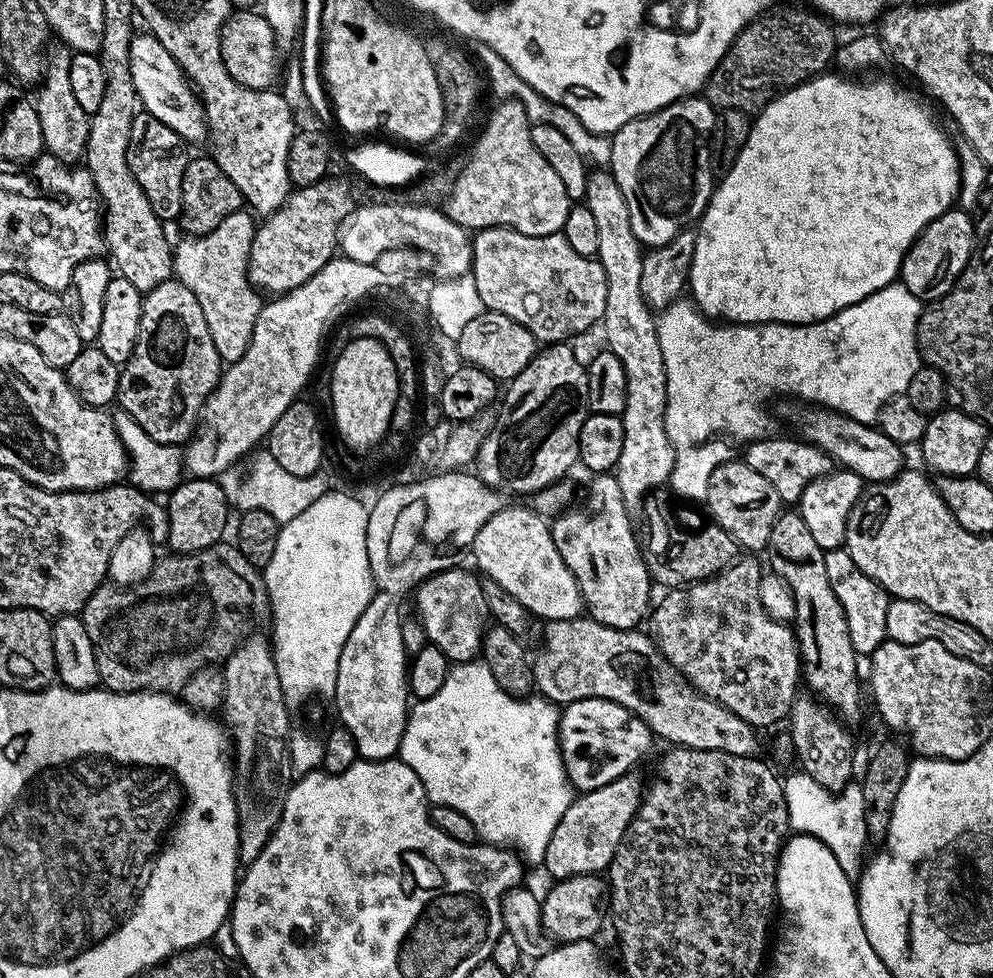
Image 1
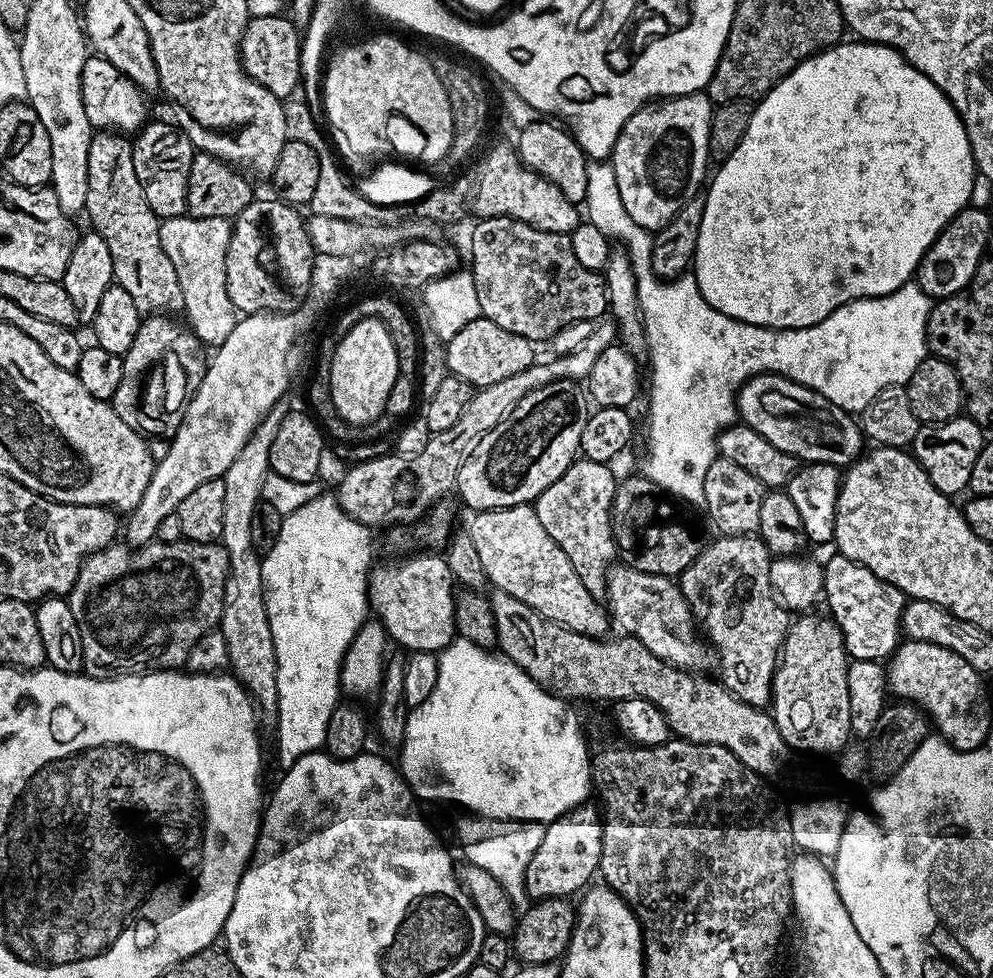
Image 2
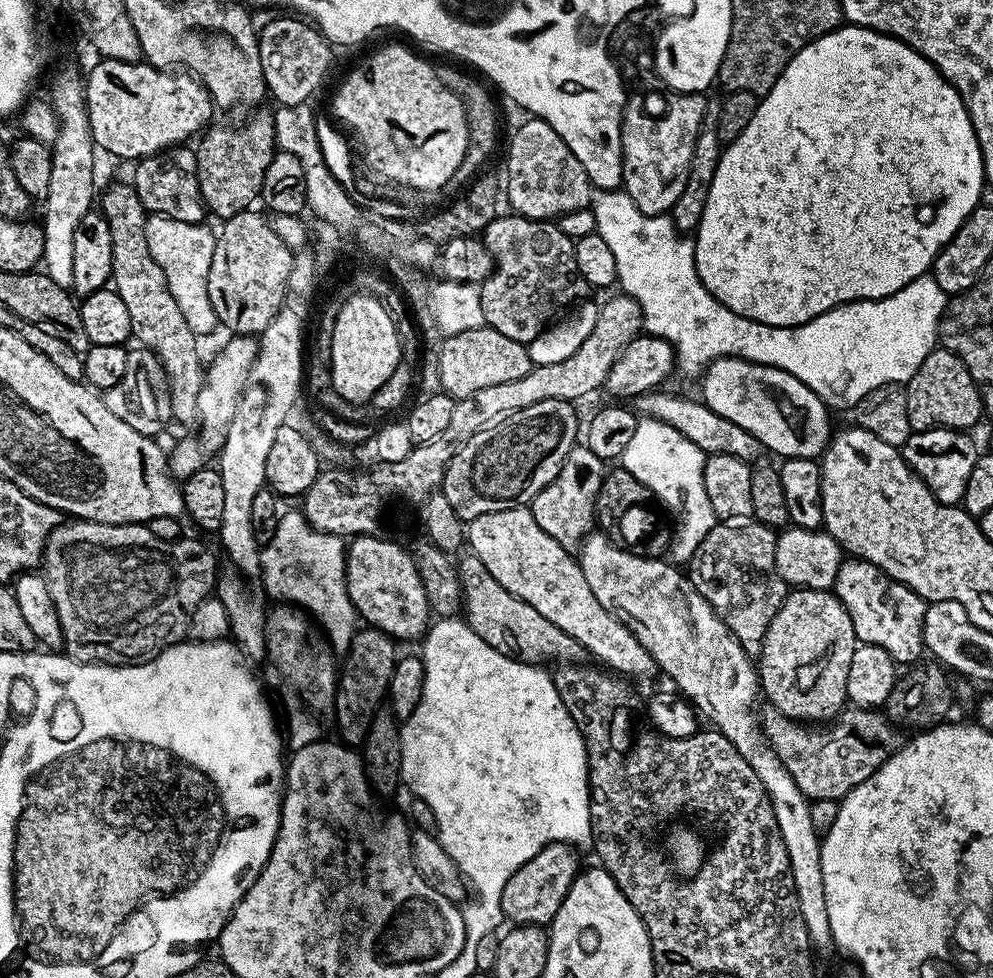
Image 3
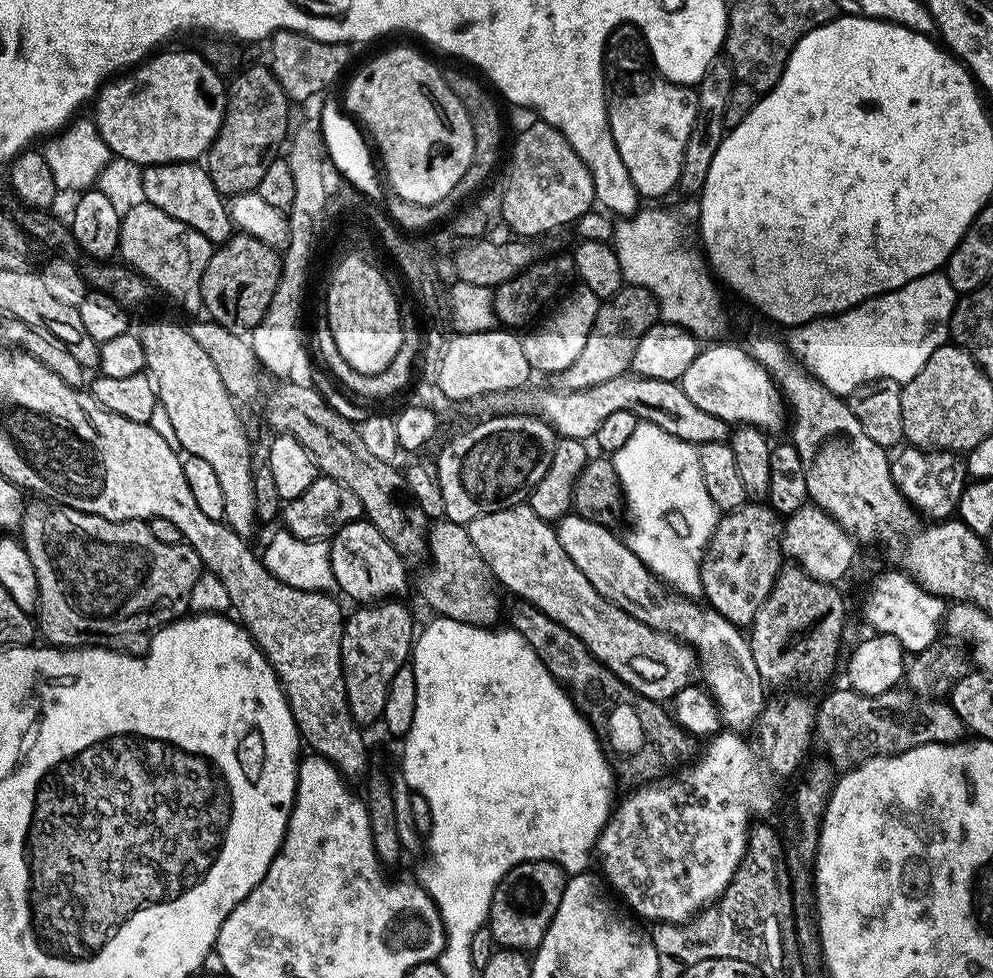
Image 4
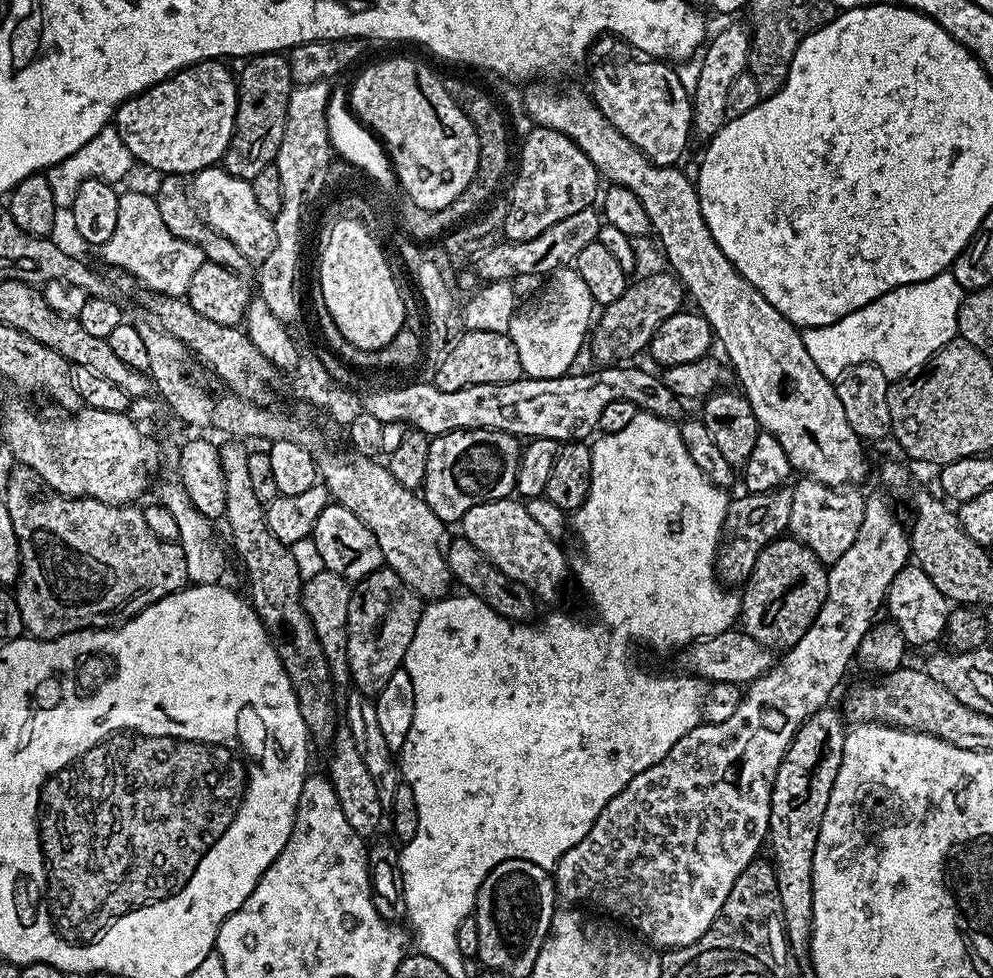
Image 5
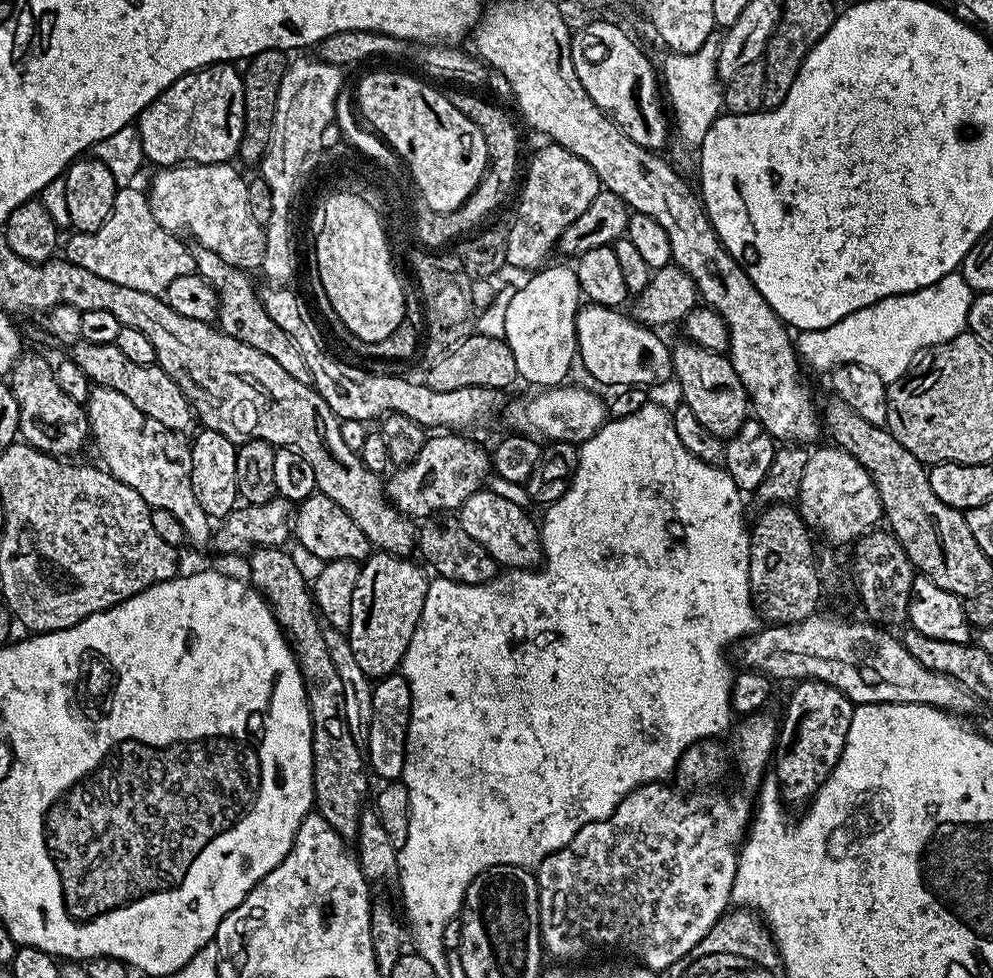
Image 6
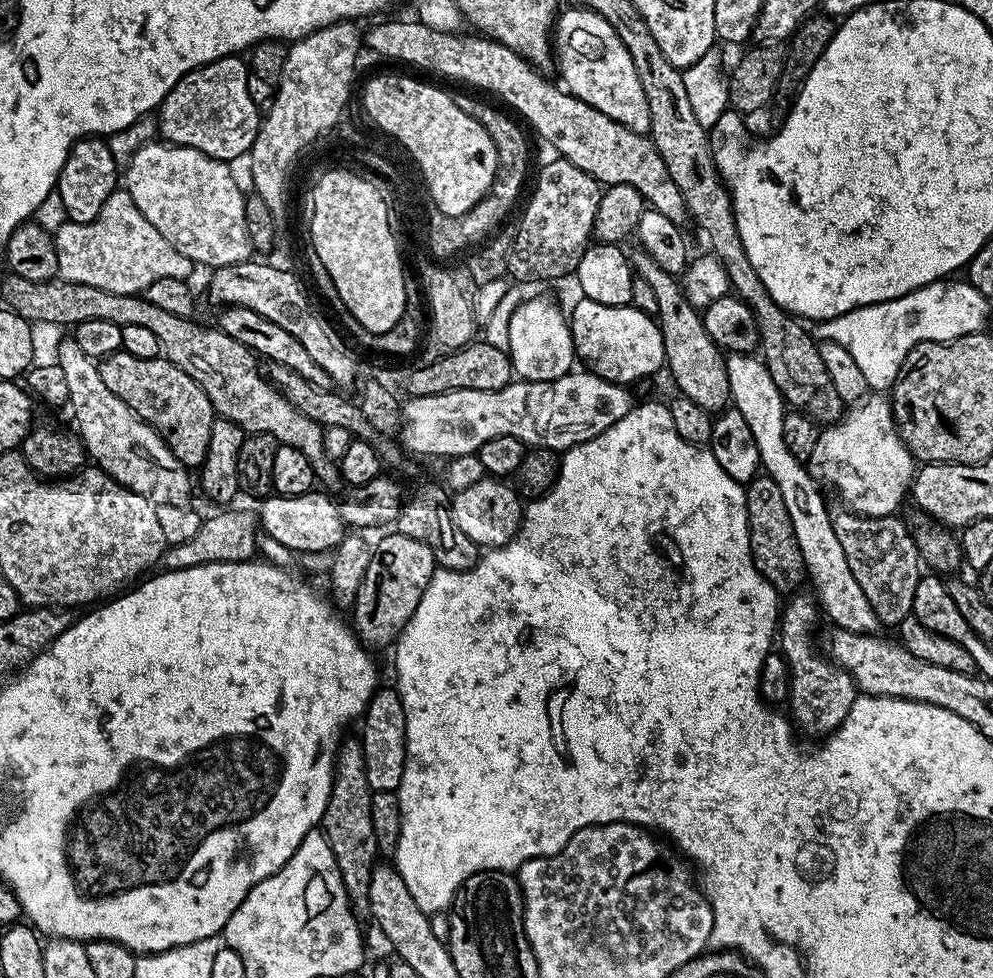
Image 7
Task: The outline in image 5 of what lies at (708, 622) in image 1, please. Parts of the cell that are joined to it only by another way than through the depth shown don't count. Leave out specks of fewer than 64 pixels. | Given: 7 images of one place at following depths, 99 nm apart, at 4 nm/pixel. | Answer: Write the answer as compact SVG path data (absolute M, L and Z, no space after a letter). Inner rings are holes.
M781 486L774 492L748 492L737 498L729 499L728 509L726 510L726 518L724 519L724 530L722 533L723 543L721 543L717 553L716 553L716 575L725 585L736 586L732 584L740 584L739 586L747 585L749 578L752 576L752 571L756 565L756 560L760 556L760 551L762 551L771 540L778 540L781 536L785 535L789 531L788 523L790 522L790 506L792 505L792 493L787 487Z

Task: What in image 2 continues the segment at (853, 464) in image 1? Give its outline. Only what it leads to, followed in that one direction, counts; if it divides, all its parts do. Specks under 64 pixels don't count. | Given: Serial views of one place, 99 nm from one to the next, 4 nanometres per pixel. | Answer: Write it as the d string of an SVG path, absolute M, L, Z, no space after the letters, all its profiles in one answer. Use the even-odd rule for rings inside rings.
M752 376L737 393L737 413L756 433L797 461L846 468L863 455L866 438L857 419L822 394L784 376Z

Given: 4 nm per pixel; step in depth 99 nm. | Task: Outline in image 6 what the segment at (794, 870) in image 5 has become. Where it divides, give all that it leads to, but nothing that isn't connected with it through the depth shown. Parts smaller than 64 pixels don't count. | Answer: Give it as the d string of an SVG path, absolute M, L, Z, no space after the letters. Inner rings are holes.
M801 680L795 685L784 720L778 724L778 739L774 753L775 783L780 790L780 799L785 805L807 805L817 790L830 778L842 750L846 746L846 734L850 734L852 701L846 699L842 690L821 680Z

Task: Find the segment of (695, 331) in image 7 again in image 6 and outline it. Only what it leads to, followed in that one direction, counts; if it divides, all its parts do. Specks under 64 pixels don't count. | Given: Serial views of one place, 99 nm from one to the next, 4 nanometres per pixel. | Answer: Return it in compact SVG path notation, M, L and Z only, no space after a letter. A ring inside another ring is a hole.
M691 342L671 349L675 383L680 383L682 402L694 410L706 430L718 434L725 442L738 435L750 418L750 397L742 378L734 370L731 359L723 352L706 350Z

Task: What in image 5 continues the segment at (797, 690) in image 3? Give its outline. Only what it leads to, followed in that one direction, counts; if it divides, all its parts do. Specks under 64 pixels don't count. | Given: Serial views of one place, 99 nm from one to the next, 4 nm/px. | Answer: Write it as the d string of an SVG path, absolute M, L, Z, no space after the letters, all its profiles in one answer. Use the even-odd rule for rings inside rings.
M785 534L760 551L752 576L743 589L739 623L762 646L787 650L810 630L828 594L828 568L800 540Z

